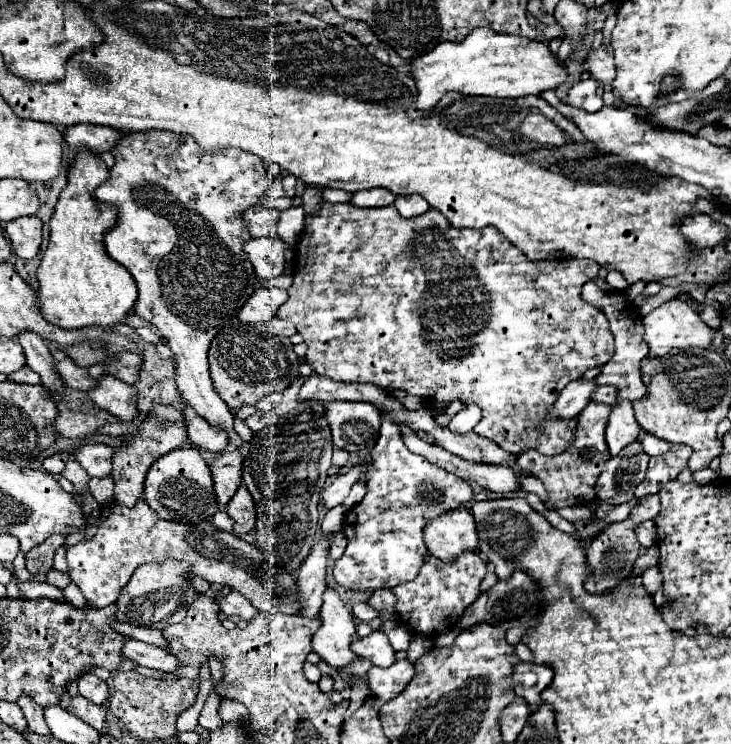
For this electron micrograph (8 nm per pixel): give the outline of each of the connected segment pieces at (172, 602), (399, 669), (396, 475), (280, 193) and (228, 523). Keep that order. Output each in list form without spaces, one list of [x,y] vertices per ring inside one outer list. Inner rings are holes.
[[[162,562],[162,564],[146,564],[134,570],[130,582],[122,588],[122,594],[116,600],[116,620],[128,622],[134,626],[146,628],[166,628],[172,622],[180,622],[186,616],[186,610],[194,602],[196,592],[188,586],[186,562]]]
[[[398,660],[390,668],[378,668],[372,666],[366,674],[368,678],[368,688],[374,694],[374,698],[384,704],[392,698],[396,698],[404,686],[414,678],[416,670],[408,660]]]
[[[382,420],[380,438],[370,456],[372,460],[366,470],[368,492],[360,504],[356,504],[346,512],[344,534],[346,534],[348,546],[342,558],[336,560],[334,564],[334,578],[338,584],[342,584],[348,590],[364,590],[364,592],[372,592],[378,588],[392,588],[400,582],[412,580],[422,566],[422,558],[428,554],[422,540],[424,520],[438,516],[438,512],[460,508],[464,502],[472,500],[472,488],[468,480],[462,480],[456,474],[450,474],[430,464],[426,458],[412,454],[402,442],[400,426],[396,426],[394,422]]]
[[[277,176],[273,179],[272,183],[270,184],[268,190],[266,191],[265,196],[269,200],[275,200],[280,197],[284,197],[284,190],[282,187],[282,176]]]
[[[220,510],[220,512],[212,518],[212,524],[214,524],[216,528],[224,530],[224,532],[230,532],[230,530],[232,530],[232,526],[234,526],[234,520],[232,520],[224,510]]]

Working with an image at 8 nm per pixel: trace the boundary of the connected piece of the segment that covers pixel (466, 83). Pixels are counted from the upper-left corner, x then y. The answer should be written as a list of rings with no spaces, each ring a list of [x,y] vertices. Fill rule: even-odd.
[[[490,28],[472,30],[464,42],[442,42],[428,54],[412,60],[412,76],[418,86],[418,110],[430,112],[448,90],[470,96],[518,98],[554,90],[568,78],[568,70],[542,40],[528,40],[514,34],[498,34]]]

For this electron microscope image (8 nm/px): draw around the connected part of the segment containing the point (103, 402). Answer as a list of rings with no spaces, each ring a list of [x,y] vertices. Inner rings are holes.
[[[102,374],[98,378],[98,386],[86,390],[86,394],[98,408],[108,410],[120,420],[130,422],[138,412],[136,410],[136,388],[128,386],[126,382],[110,374]]]

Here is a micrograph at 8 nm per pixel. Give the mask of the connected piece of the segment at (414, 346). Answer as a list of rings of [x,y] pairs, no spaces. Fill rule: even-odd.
[[[322,202],[322,206],[314,214],[306,216],[302,236],[294,246],[294,284],[288,288],[290,298],[286,300],[286,304],[280,306],[278,318],[292,322],[296,326],[296,330],[302,334],[304,344],[308,346],[306,360],[312,364],[316,374],[328,376],[332,380],[342,380],[342,382],[372,382],[384,390],[406,390],[408,394],[422,396],[428,402],[462,400],[466,404],[478,404],[482,408],[482,420],[474,428],[476,434],[500,444],[504,450],[510,450],[514,454],[528,450],[528,448],[538,448],[542,454],[560,454],[574,440],[576,420],[544,418],[544,412],[554,404],[560,390],[568,382],[582,378],[582,374],[590,368],[604,366],[614,354],[614,340],[612,340],[612,332],[608,328],[608,320],[606,320],[604,312],[586,304],[580,298],[582,284],[596,278],[598,270],[600,270],[600,266],[596,268],[596,262],[590,262],[590,260],[530,262],[526,258],[526,254],[522,254],[516,246],[512,246],[504,234],[498,234],[496,228],[492,228],[492,226],[480,228],[480,230],[452,228],[450,222],[434,208],[418,218],[408,220],[408,218],[402,218],[394,206],[358,208],[352,204]],[[472,346],[484,348],[484,352],[482,352],[484,360],[480,360],[476,364],[460,364],[460,376],[466,378],[460,382],[468,382],[468,384],[442,384],[442,360],[444,358],[460,358]]]

